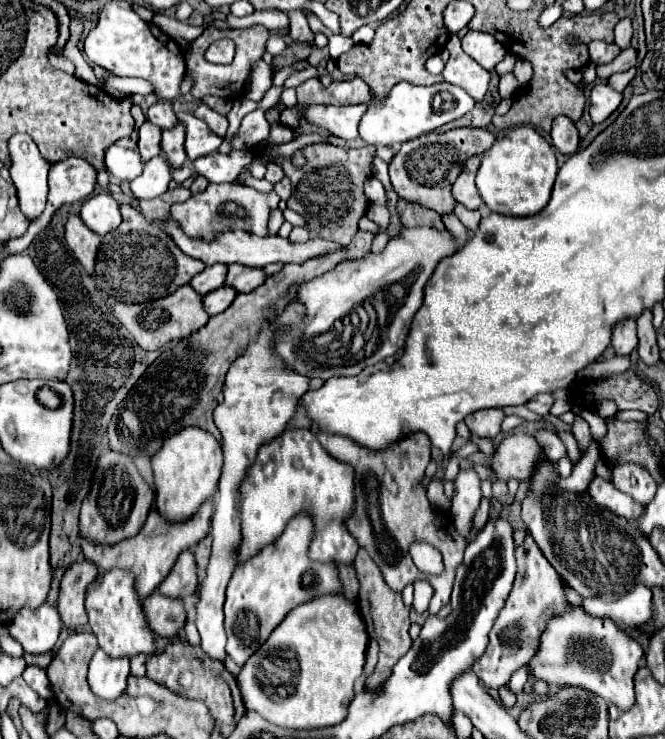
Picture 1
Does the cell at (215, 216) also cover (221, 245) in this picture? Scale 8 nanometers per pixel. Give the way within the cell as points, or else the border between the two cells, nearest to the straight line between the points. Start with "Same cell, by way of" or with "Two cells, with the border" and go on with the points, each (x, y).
Two cells, with the border (171, 219), (178, 222), (180, 228), (189, 237), (210, 239), (214, 237), (214, 234), (233, 231), (233, 229), (247, 230), (261, 237), (268, 235)

